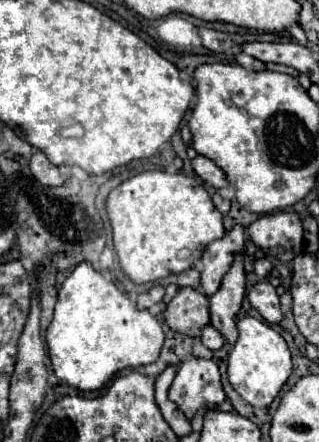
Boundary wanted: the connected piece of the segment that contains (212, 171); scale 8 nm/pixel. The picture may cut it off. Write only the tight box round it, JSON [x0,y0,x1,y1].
[192,155,228,189]

